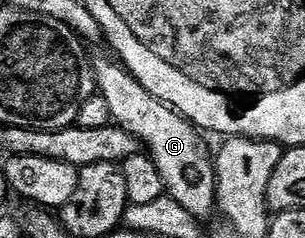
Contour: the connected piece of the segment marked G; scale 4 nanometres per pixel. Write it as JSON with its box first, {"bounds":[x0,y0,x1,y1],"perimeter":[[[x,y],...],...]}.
{"bounds":[93,59,216,218],"perimeter":[[[95,59],[93,66],[94,83],[104,102],[108,102],[113,123],[138,139],[156,170],[160,170],[160,178],[166,187],[165,195],[180,202],[188,214],[199,218],[213,217],[216,212],[214,161],[212,152],[206,149],[202,141],[203,133],[179,112],[160,102],[160,98],[148,94],[148,90],[144,90],[144,86],[140,86],[140,82],[136,82],[136,78],[121,63],[110,60]]]}

